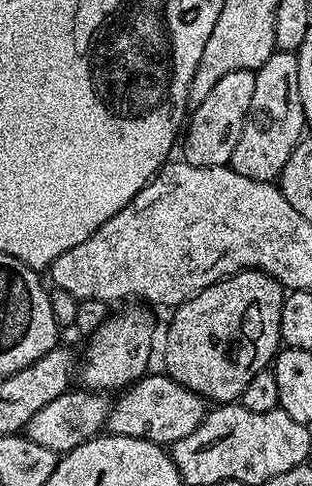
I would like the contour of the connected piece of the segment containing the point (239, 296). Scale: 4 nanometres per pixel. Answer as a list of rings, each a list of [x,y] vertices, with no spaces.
[[[244,270],[184,300],[174,309],[175,317],[167,332],[166,371],[171,379],[179,381],[184,388],[199,393],[208,401],[215,400],[211,402],[238,401],[247,389],[247,383],[272,363],[280,347],[279,319],[284,295],[284,289],[275,277],[258,270]]]

